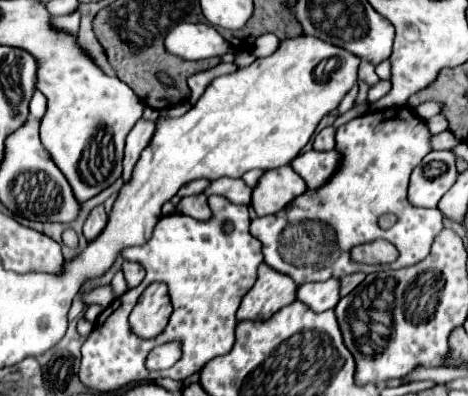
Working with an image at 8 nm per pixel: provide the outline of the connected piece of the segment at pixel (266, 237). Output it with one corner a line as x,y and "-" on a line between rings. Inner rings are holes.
405,105
373,111
341,125
335,133
335,151
341,153
341,163
333,177
319,189
307,189
279,213
251,221
253,237
263,243
265,263
303,285
331,277
339,279
357,271
373,273
385,269
383,265
363,265
351,259
355,245
375,239
387,239
399,251
397,261
389,263
389,269
409,267
425,259
433,239
443,229
443,217
437,209
411,205
407,187
411,171
431,151
431,137
425,121
-
383,213
397,215
397,223
389,231
377,227
377,219

